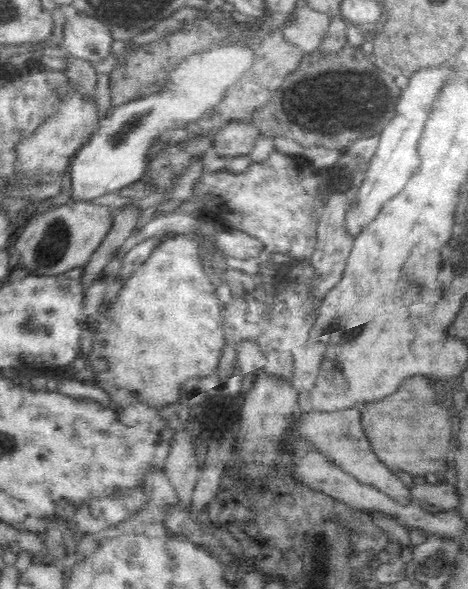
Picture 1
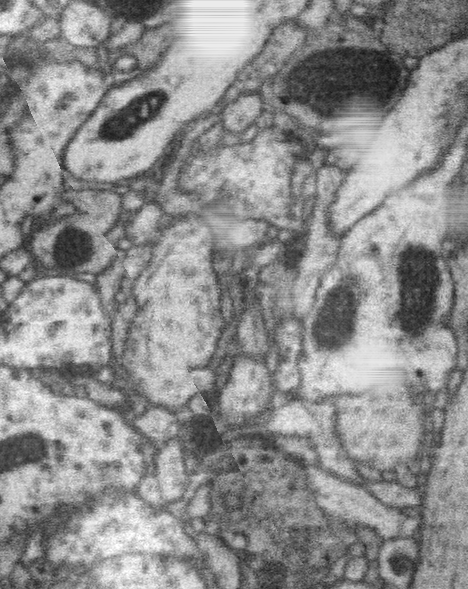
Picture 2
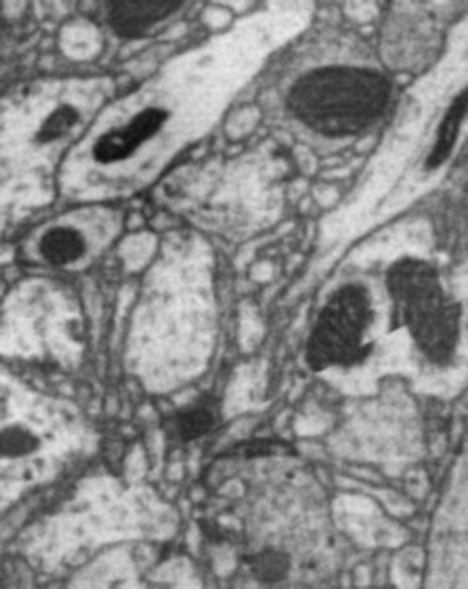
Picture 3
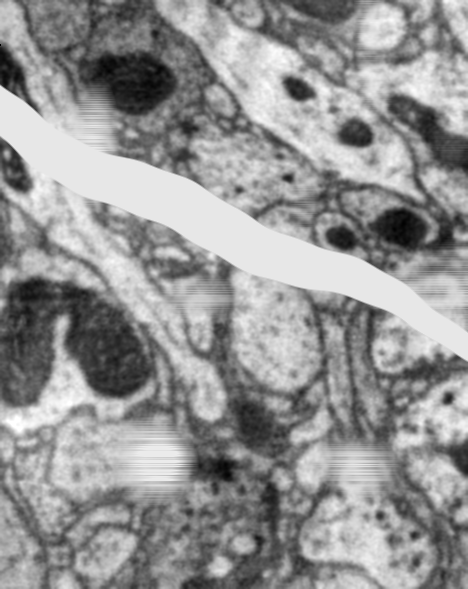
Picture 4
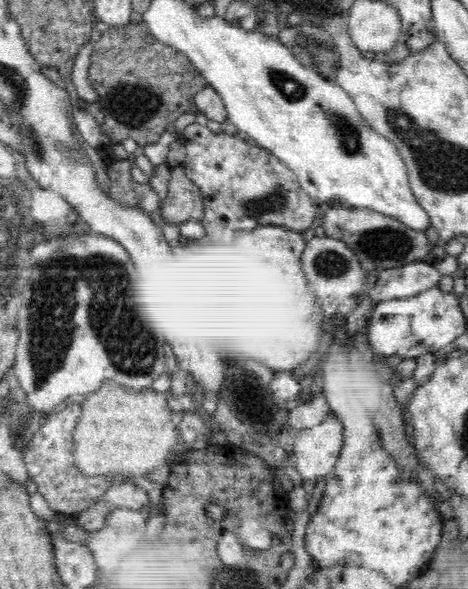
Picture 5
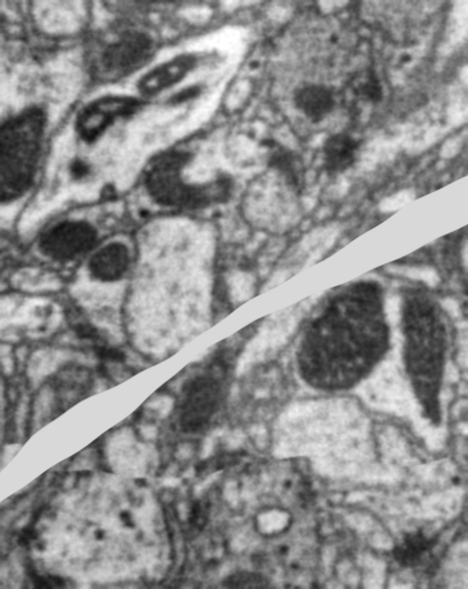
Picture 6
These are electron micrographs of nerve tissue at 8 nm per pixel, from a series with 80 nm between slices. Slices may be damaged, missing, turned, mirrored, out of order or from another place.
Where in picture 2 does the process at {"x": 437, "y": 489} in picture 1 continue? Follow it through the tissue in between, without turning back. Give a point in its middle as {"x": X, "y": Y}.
{"x": 390, "y": 493}

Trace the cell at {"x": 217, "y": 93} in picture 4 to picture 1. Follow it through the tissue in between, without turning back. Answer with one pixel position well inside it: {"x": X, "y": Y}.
{"x": 234, "y": 140}

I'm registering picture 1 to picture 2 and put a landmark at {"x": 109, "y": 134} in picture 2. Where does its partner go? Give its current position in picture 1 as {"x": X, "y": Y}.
{"x": 107, "y": 149}

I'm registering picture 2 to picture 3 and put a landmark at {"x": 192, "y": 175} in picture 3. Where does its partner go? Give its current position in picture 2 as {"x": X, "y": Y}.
{"x": 193, "y": 158}

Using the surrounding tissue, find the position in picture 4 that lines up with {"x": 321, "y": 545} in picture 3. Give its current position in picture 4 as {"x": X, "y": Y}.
{"x": 143, "y": 571}

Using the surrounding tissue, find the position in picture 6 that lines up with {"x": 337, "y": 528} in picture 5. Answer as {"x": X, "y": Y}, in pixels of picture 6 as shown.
{"x": 146, "y": 538}

